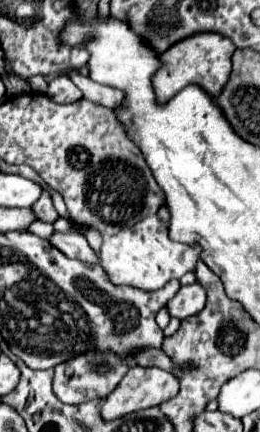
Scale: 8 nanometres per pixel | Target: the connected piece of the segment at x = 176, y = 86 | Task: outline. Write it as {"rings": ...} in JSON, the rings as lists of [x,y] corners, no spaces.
{"rings":[[[199,32],[195,36],[187,36],[179,42],[175,42],[163,56],[163,68],[153,78],[153,88],[157,92],[157,100],[163,104],[169,98],[173,98],[179,90],[183,90],[187,84],[199,84],[205,88],[213,98],[219,96],[223,84],[227,84],[231,74],[231,56],[237,50],[237,46],[219,32]]]}

